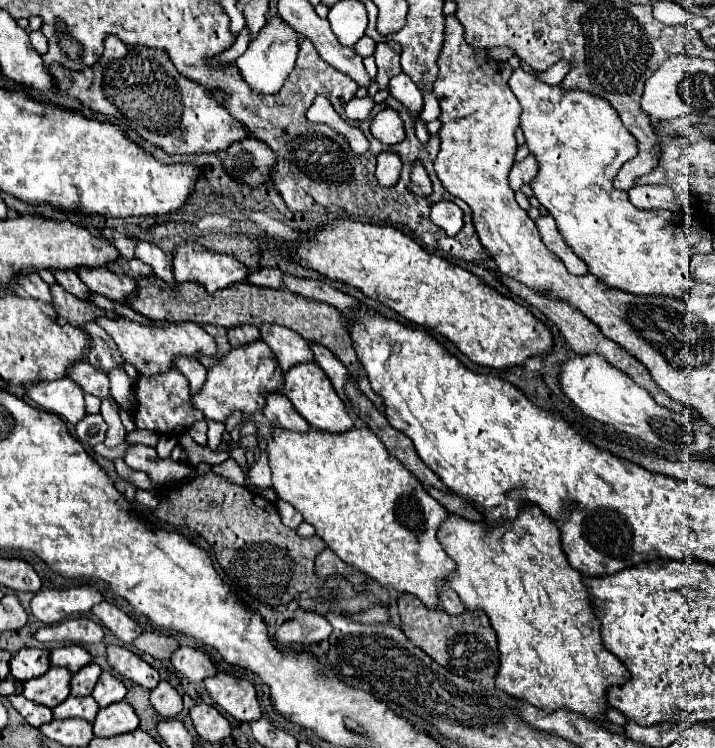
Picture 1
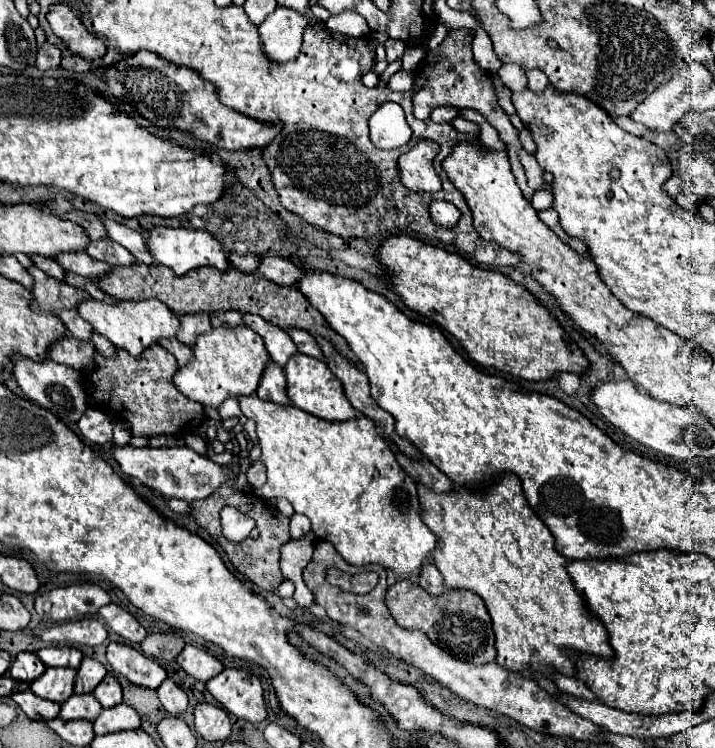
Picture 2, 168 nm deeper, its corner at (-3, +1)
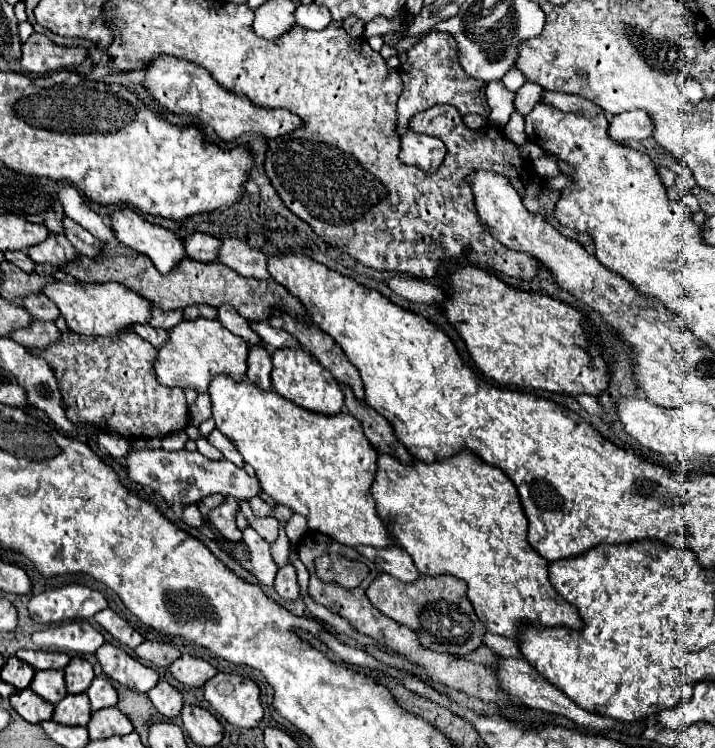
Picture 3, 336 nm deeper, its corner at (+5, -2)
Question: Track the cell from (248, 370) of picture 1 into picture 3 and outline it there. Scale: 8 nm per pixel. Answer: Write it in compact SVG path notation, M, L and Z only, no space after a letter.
M198 316L194 320L184 320L168 330L168 342L158 348L154 370L156 380L162 386L194 388L196 392L208 392L210 380L220 372L230 374L234 380L244 380L246 358L248 358L248 342L234 336L218 320L206 320Z

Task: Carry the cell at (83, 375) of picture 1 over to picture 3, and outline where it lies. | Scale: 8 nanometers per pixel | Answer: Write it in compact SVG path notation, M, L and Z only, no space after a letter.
M32 320L30 326L14 330L10 334L12 340L22 344L24 348L46 348L48 344L56 342L60 338L60 330L56 328L54 322L40 322Z

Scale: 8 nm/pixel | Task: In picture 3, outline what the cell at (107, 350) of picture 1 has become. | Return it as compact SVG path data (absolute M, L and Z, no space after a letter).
M28 294L28 298L24 298L24 302L20 302L20 304L36 320L50 320L50 322L54 322L60 316L60 310L56 308L56 304L50 302L44 294Z

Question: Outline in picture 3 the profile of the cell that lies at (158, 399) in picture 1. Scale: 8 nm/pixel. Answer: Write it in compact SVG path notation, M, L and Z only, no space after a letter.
M128 330L128 334L120 334L120 338L88 338L76 332L60 332L60 342L54 342L44 350L30 350L30 354L40 356L50 364L60 384L66 416L74 424L90 422L98 430L116 432L124 438L162 438L188 426L190 418L184 390L158 384L152 366L156 348L132 330Z

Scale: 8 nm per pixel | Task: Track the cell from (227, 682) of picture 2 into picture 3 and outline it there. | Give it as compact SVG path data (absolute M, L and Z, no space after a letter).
M216 674L204 686L204 698L228 724L238 728L256 728L264 716L260 688L250 678Z

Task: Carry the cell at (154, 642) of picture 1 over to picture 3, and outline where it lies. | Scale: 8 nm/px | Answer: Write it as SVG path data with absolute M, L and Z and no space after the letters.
M146 640L138 648L134 648L136 656L150 662L152 666L170 666L176 658L180 658L180 650L166 642Z

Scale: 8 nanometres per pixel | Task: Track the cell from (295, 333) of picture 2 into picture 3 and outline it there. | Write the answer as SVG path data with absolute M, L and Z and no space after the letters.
M250 322L250 328L260 336L260 340L270 348L294 348L298 346L296 338L284 330L270 326L268 322Z

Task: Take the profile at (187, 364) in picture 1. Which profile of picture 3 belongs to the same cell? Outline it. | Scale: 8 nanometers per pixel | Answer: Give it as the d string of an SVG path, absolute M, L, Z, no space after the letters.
M132 324L132 330L156 348L160 348L166 342L166 330L162 328L152 328L150 324Z

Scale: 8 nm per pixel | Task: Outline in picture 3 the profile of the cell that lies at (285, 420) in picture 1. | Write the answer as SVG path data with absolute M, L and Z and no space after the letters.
M250 346L250 350L248 350L248 380L264 390L270 390L272 388L270 372L272 372L270 352L264 346Z

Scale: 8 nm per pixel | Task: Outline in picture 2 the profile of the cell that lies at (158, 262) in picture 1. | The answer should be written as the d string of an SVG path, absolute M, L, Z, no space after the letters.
M102 217L102 221L104 221L112 241L126 247L140 263L146 263L146 265L154 263L154 259L152 259L152 255L148 251L148 245L144 243L144 239L142 239L142 235L138 231L134 231L134 229L122 225L122 223L116 223L112 219L106 219L106 217Z

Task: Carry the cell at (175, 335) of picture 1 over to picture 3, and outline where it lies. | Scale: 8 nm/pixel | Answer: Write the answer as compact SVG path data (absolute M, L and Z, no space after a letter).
M56 280L44 286L44 294L58 306L60 314L66 318L68 328L86 336L116 336L120 330L130 328L132 324L148 324L152 308L146 298L118 282L68 284Z

